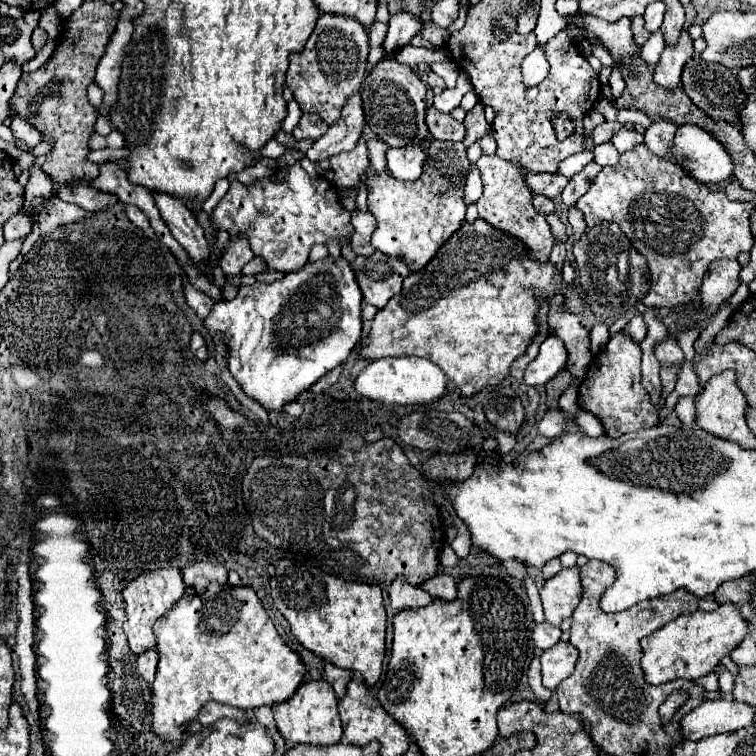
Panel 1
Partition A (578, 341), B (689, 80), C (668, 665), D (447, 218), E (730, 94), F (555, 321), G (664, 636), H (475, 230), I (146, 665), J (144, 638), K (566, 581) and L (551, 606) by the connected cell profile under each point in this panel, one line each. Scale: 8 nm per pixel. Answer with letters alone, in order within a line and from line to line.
A F
B E
C G
D
H
I
J
K L

